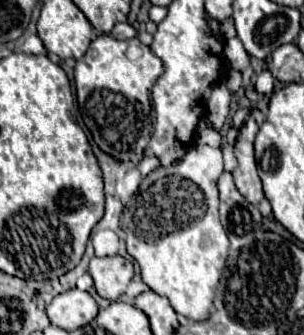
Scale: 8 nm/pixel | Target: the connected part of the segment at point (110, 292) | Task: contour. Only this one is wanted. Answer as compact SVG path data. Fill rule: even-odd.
M94 256L90 260L90 276L94 278L94 288L102 298L118 300L134 276L134 266L122 256Z

